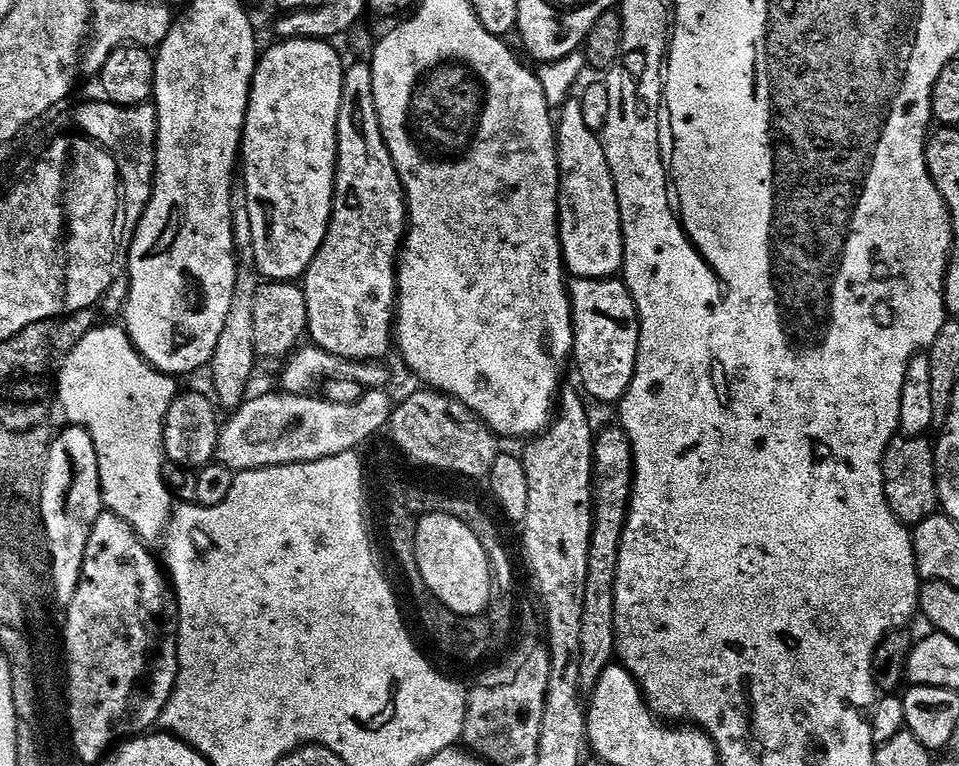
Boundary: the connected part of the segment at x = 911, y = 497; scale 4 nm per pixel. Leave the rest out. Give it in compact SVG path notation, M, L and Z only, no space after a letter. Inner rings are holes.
M896 438L884 454L884 493L892 513L905 526L915 526L935 516L940 502L936 485L936 449L928 438Z

